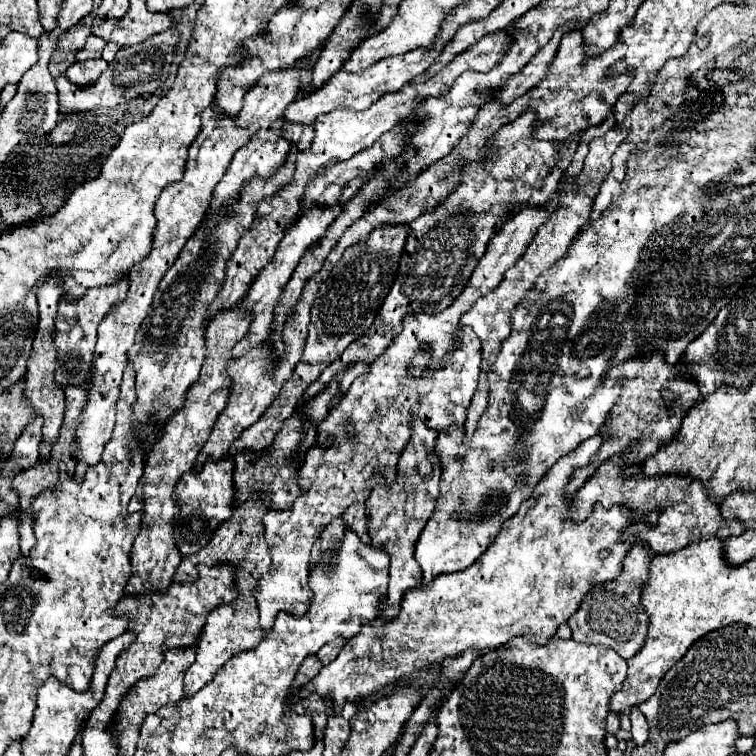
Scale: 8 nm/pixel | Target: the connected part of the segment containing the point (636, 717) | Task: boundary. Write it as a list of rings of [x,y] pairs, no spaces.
[[[630,708],[630,720],[632,720],[632,730],[630,730],[630,734],[632,734],[632,740],[640,746],[640,744],[644,744],[646,740],[648,740],[648,724],[646,724],[646,718],[644,718],[644,714],[640,712],[640,708]]]

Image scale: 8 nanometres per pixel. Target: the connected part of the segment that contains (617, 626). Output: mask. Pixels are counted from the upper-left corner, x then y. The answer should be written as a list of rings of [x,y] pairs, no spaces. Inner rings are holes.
[[[636,544],[626,558],[622,560],[622,572],[614,582],[596,586],[586,594],[582,606],[570,616],[570,630],[572,638],[582,644],[602,644],[616,650],[622,658],[632,658],[646,640],[646,612],[640,604],[640,592],[648,578],[648,564],[650,564],[650,550],[646,546]]]

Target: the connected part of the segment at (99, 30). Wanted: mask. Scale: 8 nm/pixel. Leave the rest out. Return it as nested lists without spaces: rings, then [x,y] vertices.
[[[106,18],[100,26],[94,26],[94,28],[92,28],[92,34],[94,34],[94,36],[100,36],[100,38],[104,38],[104,40],[108,40],[108,38],[110,38],[110,30],[112,30],[116,24],[118,24],[118,20]]]

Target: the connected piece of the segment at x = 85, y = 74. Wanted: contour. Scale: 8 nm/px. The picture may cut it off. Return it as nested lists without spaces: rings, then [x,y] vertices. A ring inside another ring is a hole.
[[[96,60],[96,62],[86,62],[86,64],[82,64],[82,62],[76,62],[72,68],[70,68],[70,72],[72,72],[72,80],[76,80],[74,84],[90,84],[90,80],[94,80],[92,76],[100,76],[104,70],[106,70],[106,62],[104,60]]]

